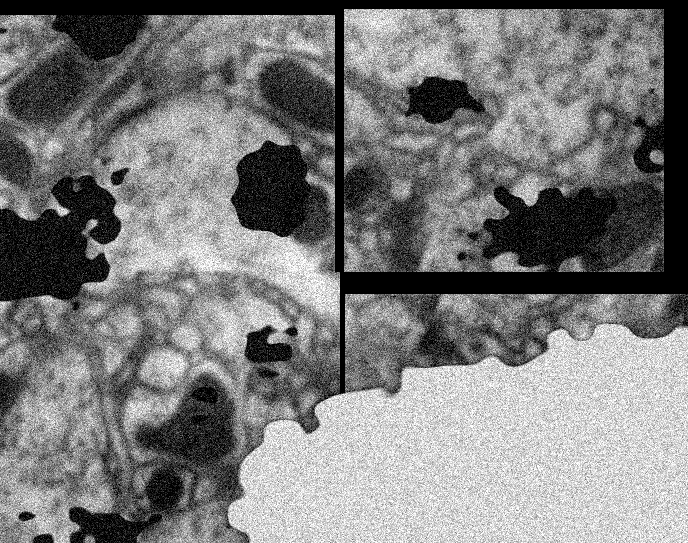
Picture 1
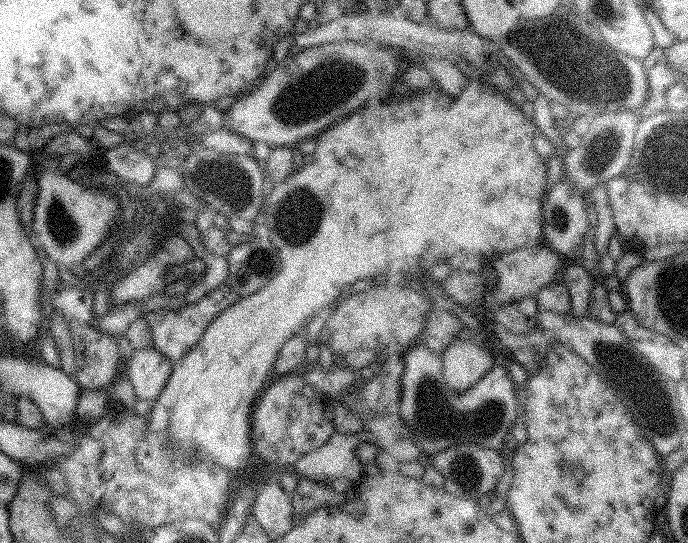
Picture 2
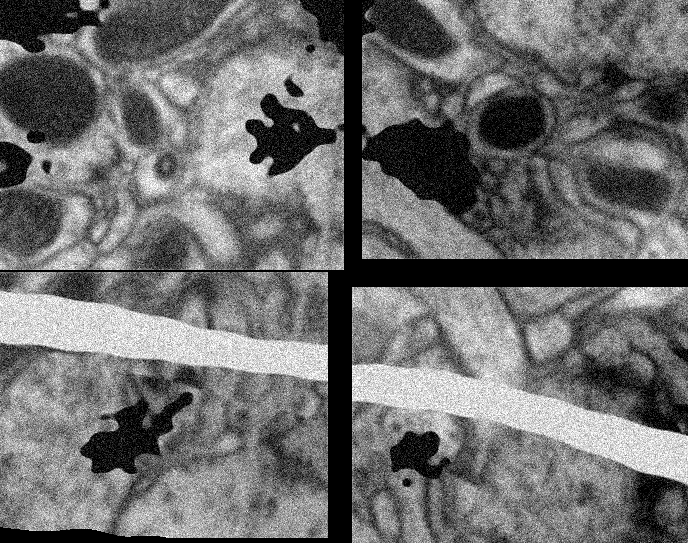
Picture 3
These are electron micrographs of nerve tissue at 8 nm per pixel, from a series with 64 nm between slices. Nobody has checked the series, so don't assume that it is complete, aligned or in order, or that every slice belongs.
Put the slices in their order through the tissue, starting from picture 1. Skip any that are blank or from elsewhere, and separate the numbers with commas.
1, 2, 3

